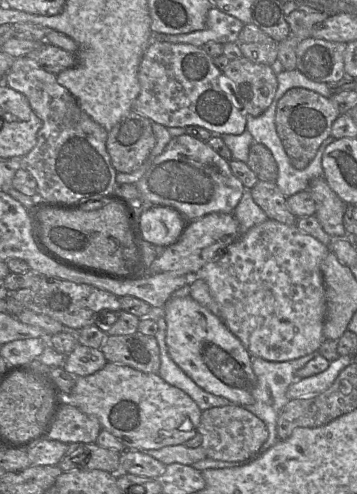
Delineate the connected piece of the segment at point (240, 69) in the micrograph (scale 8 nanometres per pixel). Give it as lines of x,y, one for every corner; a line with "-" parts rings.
242,56
231,60
223,75
246,114
259,116
272,103
278,81
271,66
254,63

